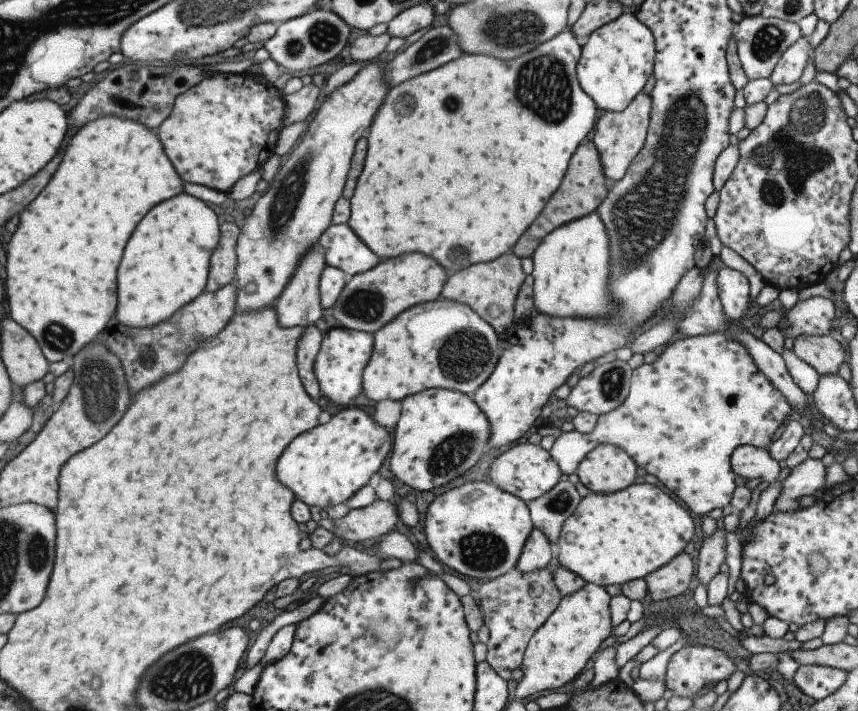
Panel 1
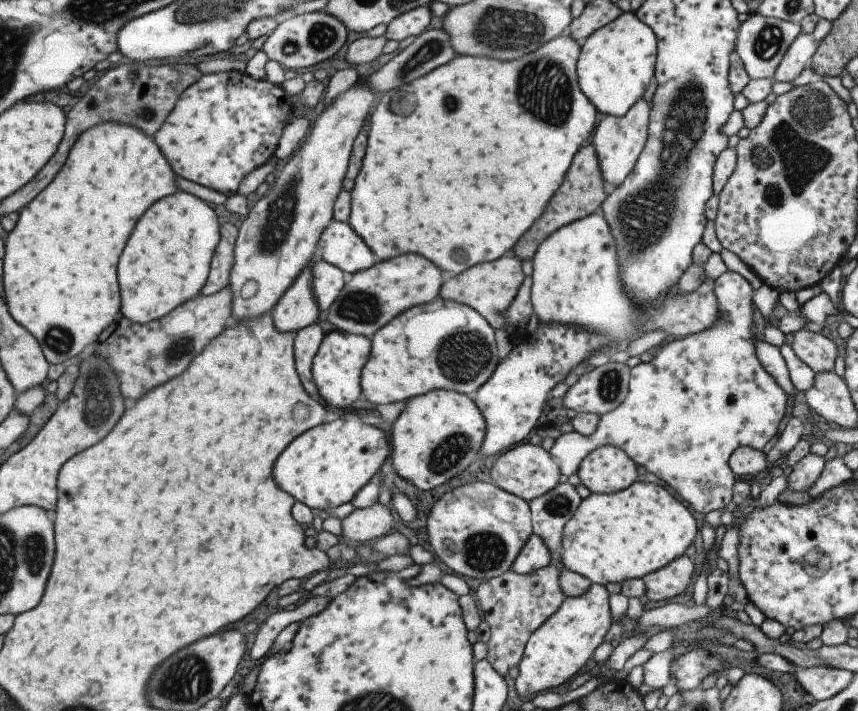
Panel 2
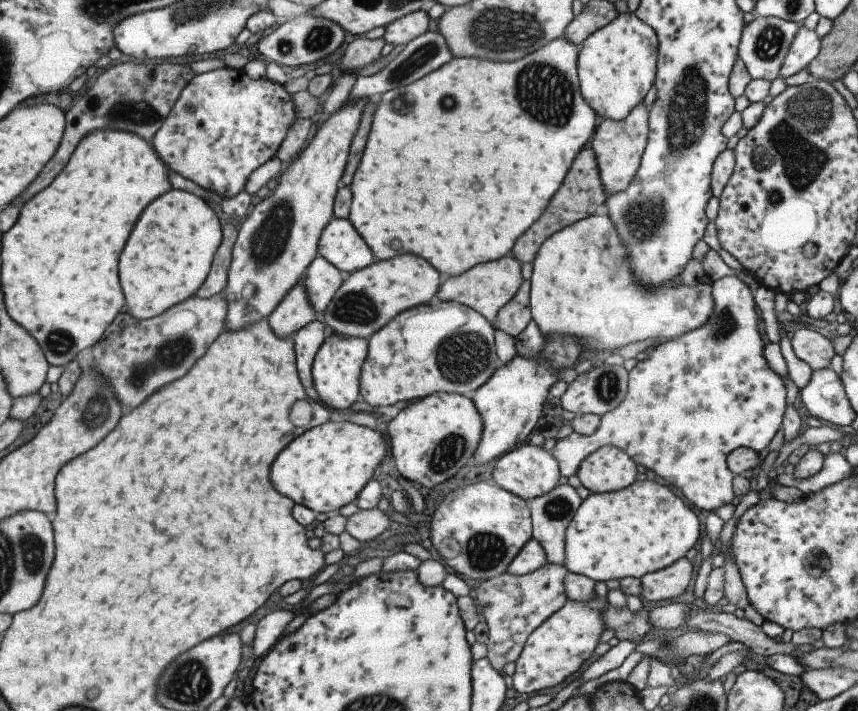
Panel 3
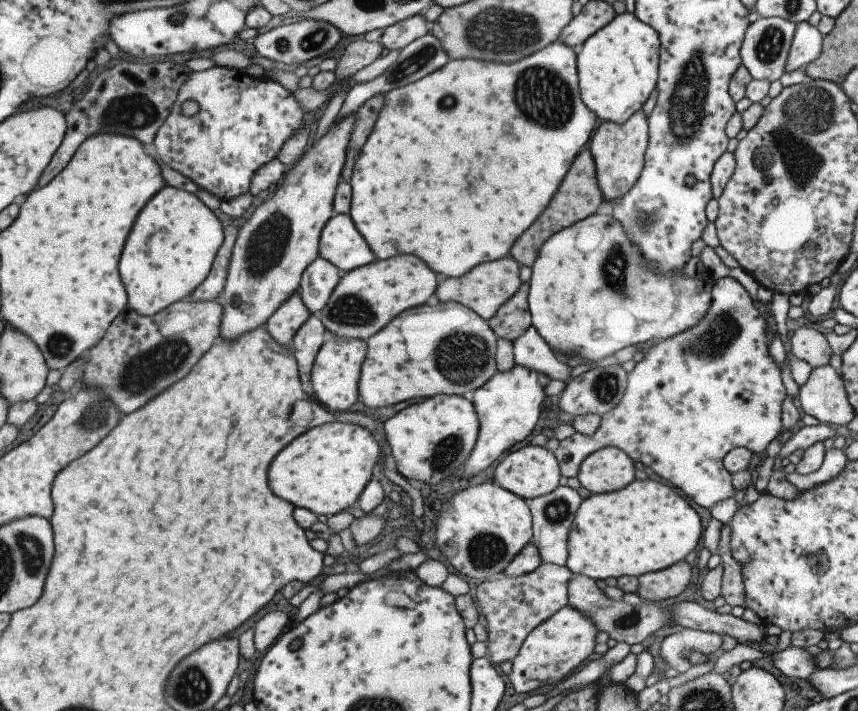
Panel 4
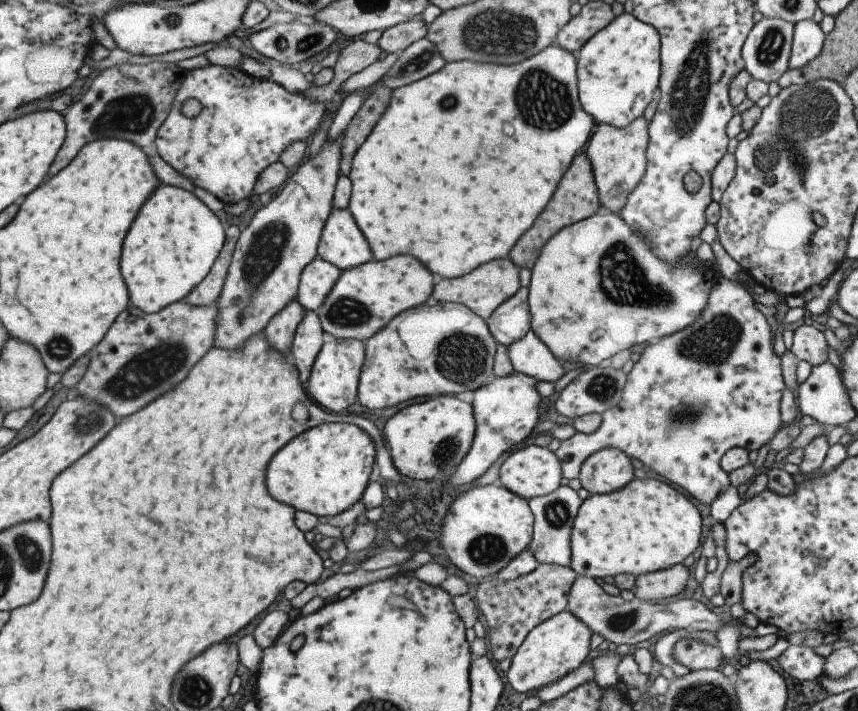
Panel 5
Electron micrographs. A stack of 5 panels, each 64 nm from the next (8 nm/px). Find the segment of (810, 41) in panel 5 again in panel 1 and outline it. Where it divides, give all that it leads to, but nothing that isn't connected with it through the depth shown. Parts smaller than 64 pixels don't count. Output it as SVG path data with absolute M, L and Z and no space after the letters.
M807 37L797 38L785 53L779 58L777 64L772 69L770 76L773 86L779 84L791 84L798 82L807 61L812 54L811 46Z

